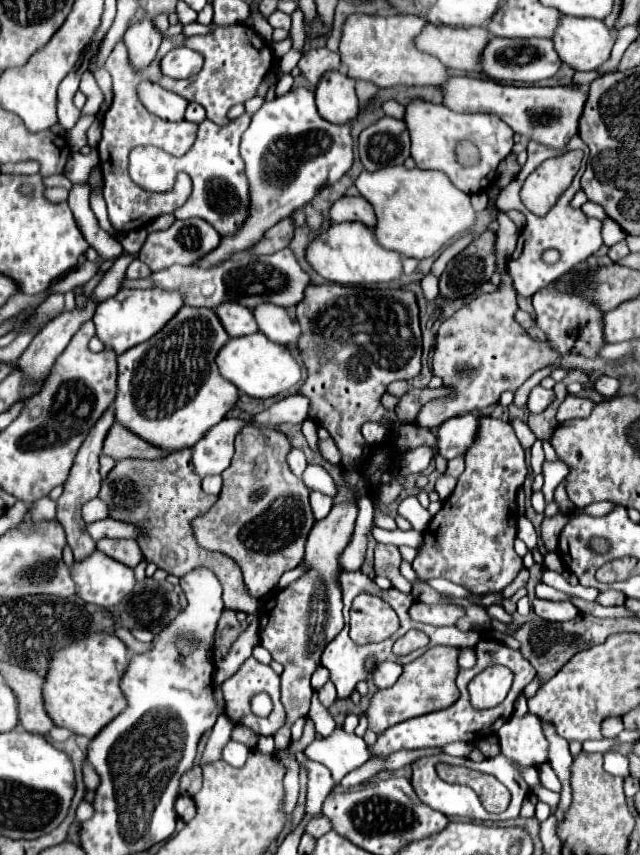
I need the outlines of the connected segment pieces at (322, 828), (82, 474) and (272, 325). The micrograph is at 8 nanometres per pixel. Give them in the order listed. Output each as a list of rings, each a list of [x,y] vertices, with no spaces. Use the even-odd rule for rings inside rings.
[[[325,817],[311,819],[311,821],[307,823],[307,827],[305,827],[305,833],[311,835],[311,837],[315,837],[315,839],[319,839],[321,835],[325,835],[325,833],[329,833],[329,831],[331,831],[331,823],[329,823],[329,819],[325,819]]]
[[[111,409],[95,423],[95,427],[91,429],[89,437],[85,439],[83,447],[79,449],[77,457],[75,457],[75,463],[73,463],[73,469],[65,481],[65,489],[61,493],[61,497],[57,499],[57,521],[65,527],[65,533],[67,533],[67,543],[75,555],[75,561],[87,557],[89,553],[95,551],[95,541],[89,537],[89,533],[85,533],[85,521],[81,519],[81,505],[85,505],[85,501],[91,501],[97,497],[99,493],[99,485],[101,485],[101,475],[99,475],[99,455],[101,455],[101,449],[103,449],[103,439],[109,431],[109,427],[113,425],[113,413]]]
[[[265,303],[265,305],[257,305],[253,315],[259,331],[263,331],[263,335],[267,335],[271,341],[281,345],[297,343],[301,329],[299,329],[299,323],[287,313],[285,307]]]

